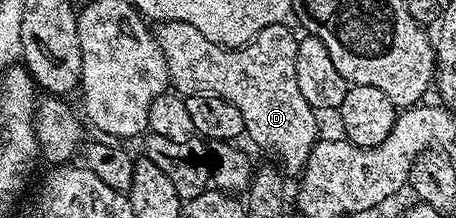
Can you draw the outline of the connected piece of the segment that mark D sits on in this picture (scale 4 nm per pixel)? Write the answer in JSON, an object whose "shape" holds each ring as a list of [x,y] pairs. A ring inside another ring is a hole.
{"shape":[[[163,22],[156,27],[155,37],[159,48],[163,52],[163,60],[167,60],[167,72],[169,73],[169,85],[181,96],[219,96],[227,100],[227,104],[235,104],[239,108],[239,116],[243,116],[245,134],[257,146],[266,146],[274,154],[276,165],[286,175],[297,176],[305,169],[307,160],[311,156],[311,148],[319,141],[317,134],[318,111],[314,110],[307,100],[303,100],[303,92],[299,92],[299,79],[295,77],[295,56],[297,55],[298,35],[289,31],[288,25],[272,25],[271,28],[263,28],[253,37],[248,46],[226,48],[216,46],[199,28],[182,22]]]}

